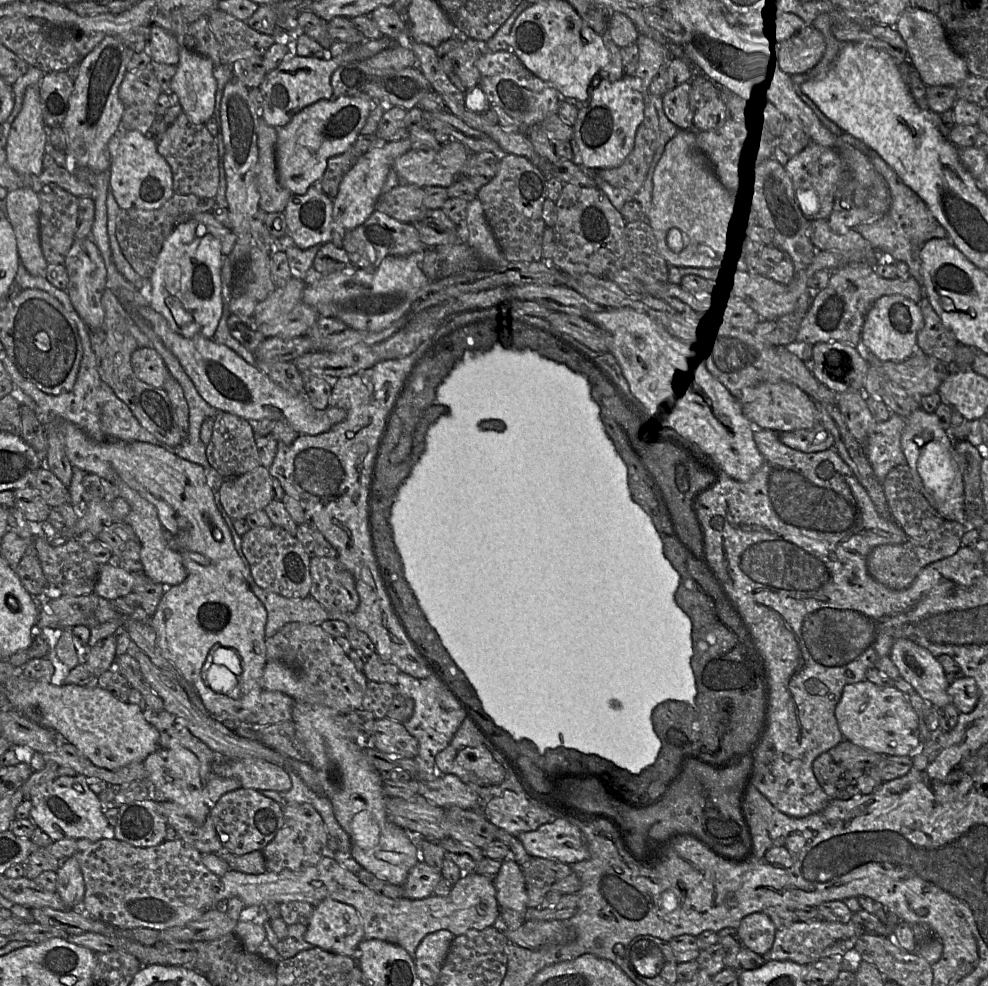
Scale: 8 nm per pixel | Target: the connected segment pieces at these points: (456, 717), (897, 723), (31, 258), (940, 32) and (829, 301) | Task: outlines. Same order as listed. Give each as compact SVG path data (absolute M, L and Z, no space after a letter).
M400 671L395 688L397 694L410 698L414 702L413 714L403 723L403 726L418 741L418 754L414 758L417 765L415 779L419 782L432 781L442 775L437 769L435 757L451 743L466 718L464 711L450 691L434 675L417 679Z
M868 680L844 686L841 698L835 708L837 725L844 739L864 749L882 755L910 755L920 747L918 717L905 694L892 685L877 685Z
M31 187L9 191L6 199L7 218L12 225L20 262L34 276L45 276L48 266L41 243L38 192Z
M907 7L893 27L906 44L908 60L927 86L955 86L969 75L966 62L949 44L945 28L935 12Z
M851 263L837 268L830 273L827 286L813 296L811 305L800 325L796 342L815 345L819 342L840 341L855 348L861 348L861 331L865 316L877 299L887 295L901 295L918 304L923 297L923 288L921 283L911 276L907 280L898 277L882 278L875 273L874 267L867 263Z

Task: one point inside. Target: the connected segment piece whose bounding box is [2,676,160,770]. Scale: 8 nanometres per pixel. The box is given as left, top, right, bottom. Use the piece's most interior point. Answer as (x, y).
(111, 733)

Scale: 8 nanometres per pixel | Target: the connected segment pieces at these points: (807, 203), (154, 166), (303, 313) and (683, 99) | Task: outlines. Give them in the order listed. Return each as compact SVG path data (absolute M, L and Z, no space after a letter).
M815 142L792 157L785 170L789 175L799 207L809 221L827 220L835 199L835 193L844 172L844 162L837 150L821 146Z
M119 130L110 139L110 188L121 209L156 210L175 193L171 168L159 154L157 144L139 131Z
M291 277L285 286L277 287L266 299L257 303L253 318L265 338L305 336L314 325L320 316L302 299L303 290L306 286L303 280Z
M689 81L666 91L661 96L665 115L674 125L682 130L693 128L690 95L691 83Z

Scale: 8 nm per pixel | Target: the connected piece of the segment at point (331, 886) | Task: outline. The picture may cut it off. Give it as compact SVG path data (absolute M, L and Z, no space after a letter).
M324 856L316 865L301 871L284 870L278 873L266 871L262 874L246 874L230 869L220 880L221 904L233 897L240 898L248 909L259 908L271 901L278 904L301 901L315 906L325 899L332 899L348 904L357 911L361 919L365 939L377 939L396 944L406 950L413 960L416 949L422 939L433 932L447 930L454 936L459 936L469 931L481 931L490 927L499 927L499 905L496 899L494 880L476 872L464 873L452 886L447 896L431 895L419 900L407 898L391 899L379 895L361 883L355 873L338 864L331 856Z

